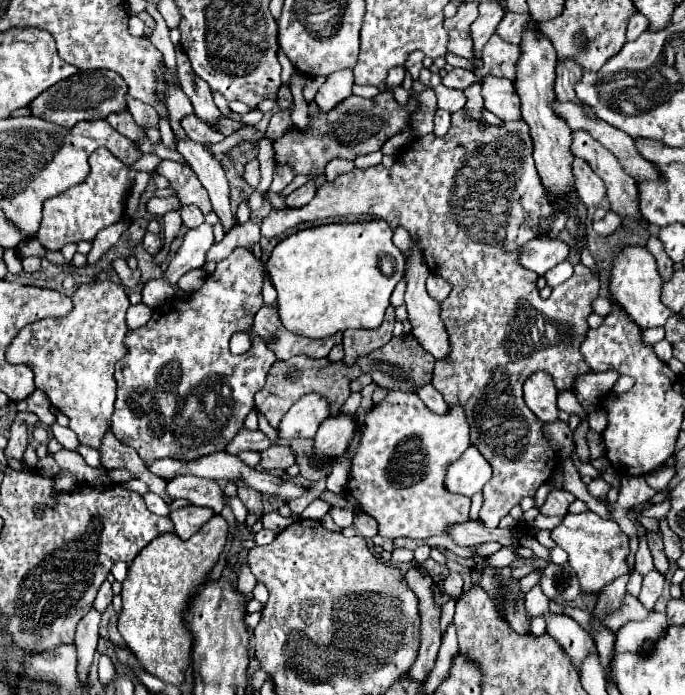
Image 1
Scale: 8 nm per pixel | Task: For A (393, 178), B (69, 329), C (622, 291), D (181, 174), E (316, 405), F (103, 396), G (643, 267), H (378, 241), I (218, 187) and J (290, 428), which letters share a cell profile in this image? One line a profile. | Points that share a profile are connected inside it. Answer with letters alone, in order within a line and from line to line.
A
B F
C G
D
E J
H
I

